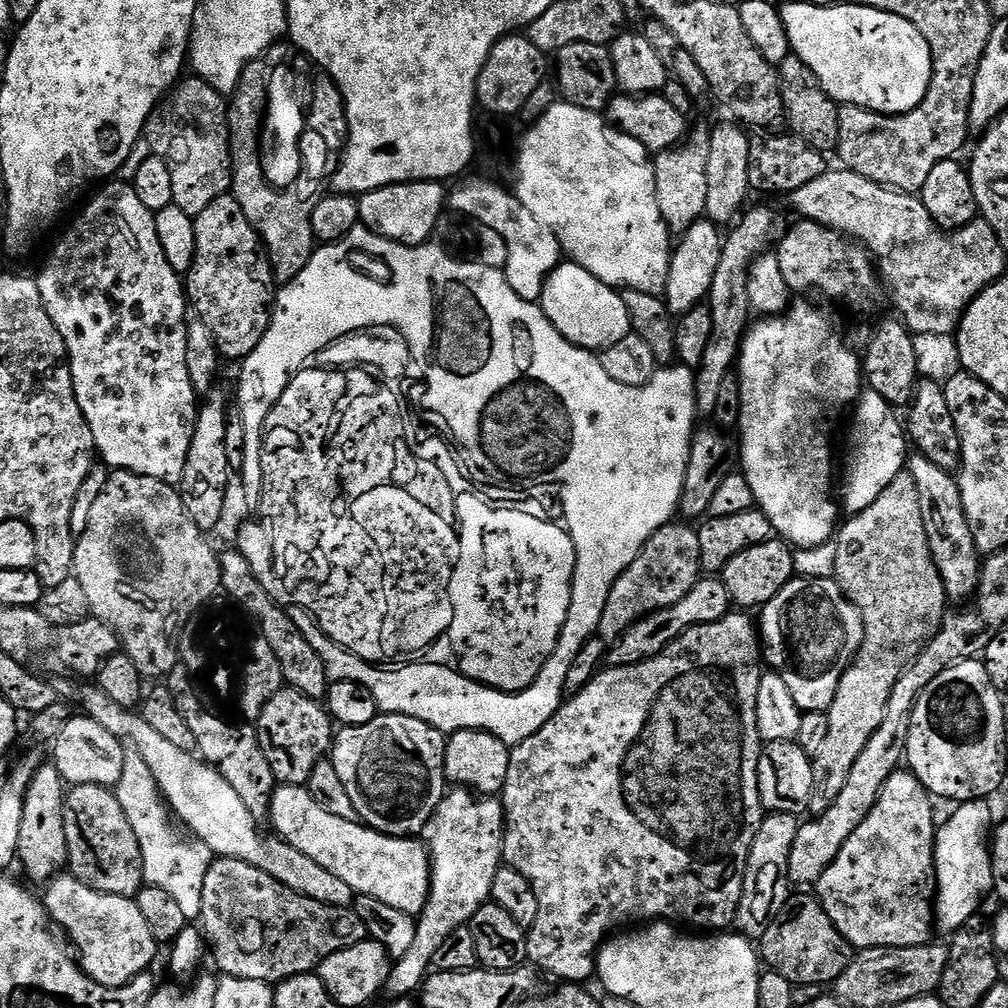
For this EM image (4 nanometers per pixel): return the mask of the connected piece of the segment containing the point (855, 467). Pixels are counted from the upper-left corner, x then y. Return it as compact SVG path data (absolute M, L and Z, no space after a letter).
M871 390L860 393L854 405L852 429L848 432L848 481L844 484L842 508L845 513L855 514L866 510L900 472L905 471L906 457L910 452L910 441L905 425L896 417L897 409L882 398L882 394Z

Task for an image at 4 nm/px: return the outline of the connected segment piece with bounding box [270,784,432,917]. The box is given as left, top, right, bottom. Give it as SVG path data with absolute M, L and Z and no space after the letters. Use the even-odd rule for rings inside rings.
M285 784L277 787L273 792L270 824L276 827L273 828L275 835L285 840L290 846L294 846L294 850L302 850L302 854L314 858L314 862L330 870L330 874L342 878L342 882L346 882L346 886L350 886L350 890L356 896L378 898L378 902L386 902L386 906L394 906L394 910L402 910L415 917L419 917L426 906L428 890L432 886L432 865L428 849L419 839L388 836L384 832L375 832L363 822L334 818L330 810L322 810L322 806L314 802L307 787L295 784Z

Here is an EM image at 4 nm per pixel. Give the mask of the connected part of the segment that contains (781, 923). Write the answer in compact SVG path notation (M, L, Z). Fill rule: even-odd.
M809 894L809 896L789 895L788 900L784 903L784 909L775 916L770 922L766 934L759 937L758 940L759 959L771 971L782 974L782 978L786 978L786 982L790 982L793 986L807 986L809 984L835 985L839 976L850 966L853 955L852 943L828 921L826 910L820 904L819 899L812 894Z

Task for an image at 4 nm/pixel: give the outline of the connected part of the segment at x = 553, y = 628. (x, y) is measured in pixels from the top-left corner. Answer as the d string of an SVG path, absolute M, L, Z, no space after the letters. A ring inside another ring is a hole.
M465 496L460 500L461 520L464 520L464 546L459 559L459 571L454 574L452 583L452 599L456 603L456 628L452 628L452 636L456 636L456 648L460 648L460 657L456 659L459 671L465 676L476 680L479 684L487 684L490 688L498 688L502 692L513 694L521 692L523 688L529 688L538 678L545 662L552 657L554 646L562 634L562 626L566 622L568 613L568 576L574 576L575 566L572 564L576 557L576 547L570 542L570 537L561 534L557 525L548 518L533 518L520 515L517 512L503 512L501 516L491 509L485 509L485 503Z

